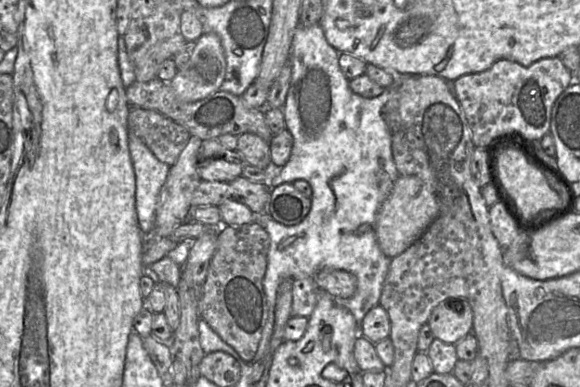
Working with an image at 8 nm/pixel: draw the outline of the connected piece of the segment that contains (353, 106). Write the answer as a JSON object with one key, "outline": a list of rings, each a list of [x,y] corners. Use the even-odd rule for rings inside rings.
{"outline":[[[319,24],[299,25],[293,35],[289,62],[292,68],[289,90],[282,107],[286,129],[293,136],[293,146],[288,162],[271,181],[271,187],[282,183],[306,180],[312,189],[311,209],[307,216],[296,225],[284,225],[270,215],[264,228],[270,238],[268,262],[263,279],[263,288],[268,304],[268,318],[262,332],[254,362],[267,353],[274,332],[275,306],[280,284],[286,279],[314,278],[323,269],[340,269],[354,274],[357,278],[356,292],[350,298],[334,297],[337,305],[348,309],[357,323],[361,325],[366,313],[379,305],[382,286],[387,275],[391,258],[380,249],[374,232],[377,212],[390,194],[400,176],[392,156],[391,133],[383,116],[383,108],[395,94],[399,84],[411,75],[396,75],[395,82],[374,98],[365,98],[354,93],[349,80],[339,66],[340,53],[326,40]]]}

